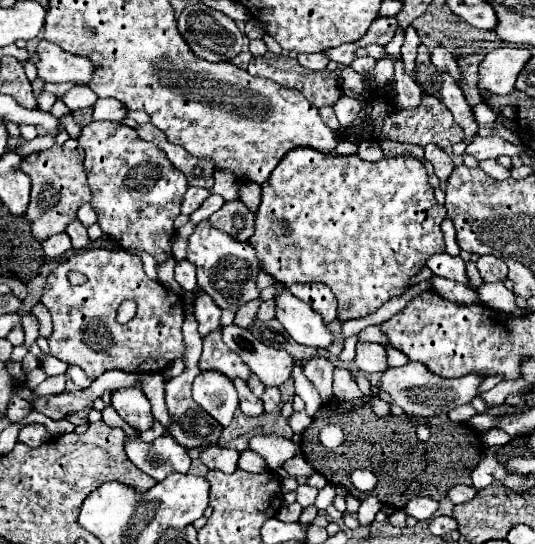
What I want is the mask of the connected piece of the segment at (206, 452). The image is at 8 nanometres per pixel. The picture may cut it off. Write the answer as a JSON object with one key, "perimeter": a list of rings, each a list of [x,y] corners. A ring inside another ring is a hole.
{"perimeter":[[[208,446],[204,450],[200,450],[200,460],[210,468],[218,468],[226,474],[232,474],[238,466],[238,456],[240,452],[238,450],[232,450],[232,448],[222,448],[222,446]]]}

